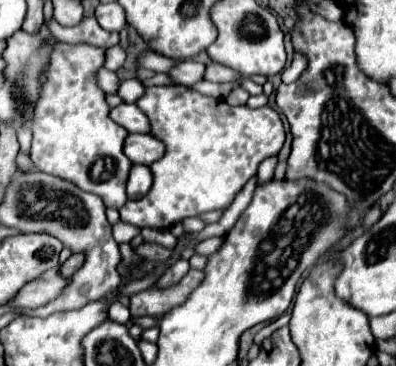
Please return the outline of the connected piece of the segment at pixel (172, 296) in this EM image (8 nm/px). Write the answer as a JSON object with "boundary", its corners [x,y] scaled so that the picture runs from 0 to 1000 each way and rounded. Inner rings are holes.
{"boundary":[[[477,738],[447,776],[427,787],[396,787],[391,776],[361,798],[346,798],[331,809],[326,847],[336,869],[351,863],[391,863],[407,869],[442,836],[457,836],[477,803],[513,770],[518,749],[513,738]]]}

